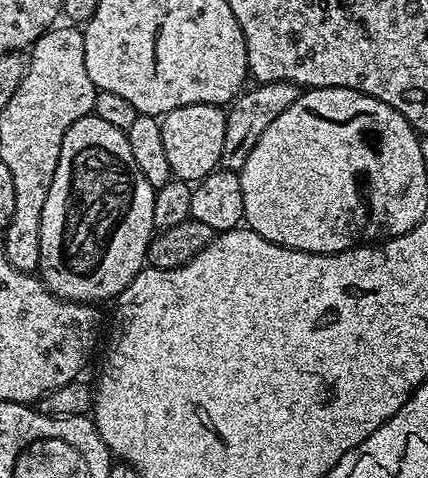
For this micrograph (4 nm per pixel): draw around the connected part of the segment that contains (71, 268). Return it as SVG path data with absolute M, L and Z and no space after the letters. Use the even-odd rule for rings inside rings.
M95 116L82 117L65 131L65 139L61 143L61 159L57 163L57 171L53 175L53 187L49 187L49 196L45 198L45 211L41 211L41 259L37 270L38 276L51 292L66 301L82 301L84 303L110 302L118 297L129 283L138 275L147 260L147 246L156 232L155 220L153 219L153 199L156 189L151 186L149 179L141 175L137 162L133 159L133 151L129 151L129 139L124 130L112 127L110 123L104 123Z

